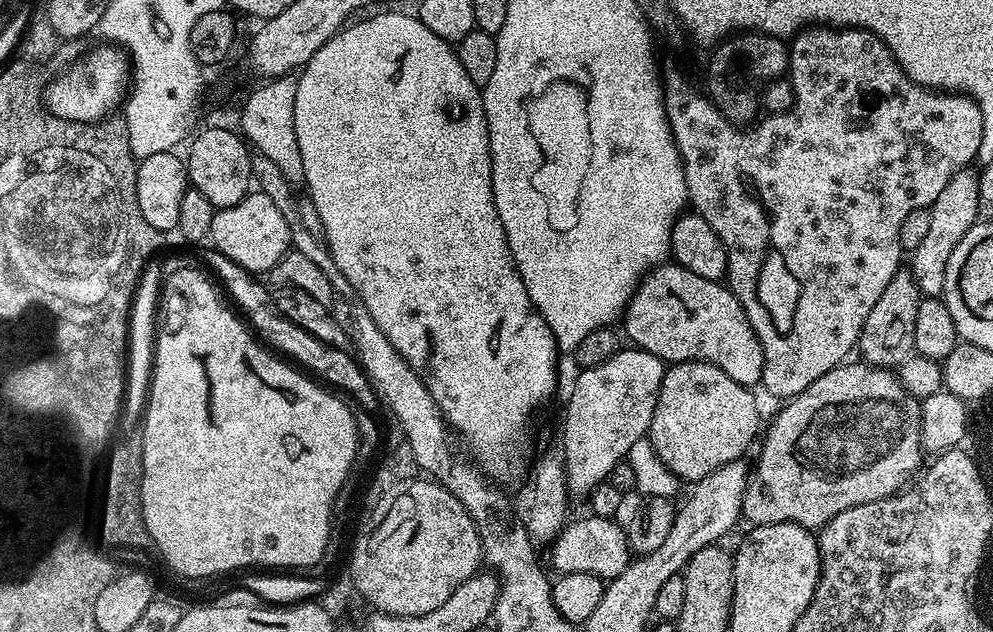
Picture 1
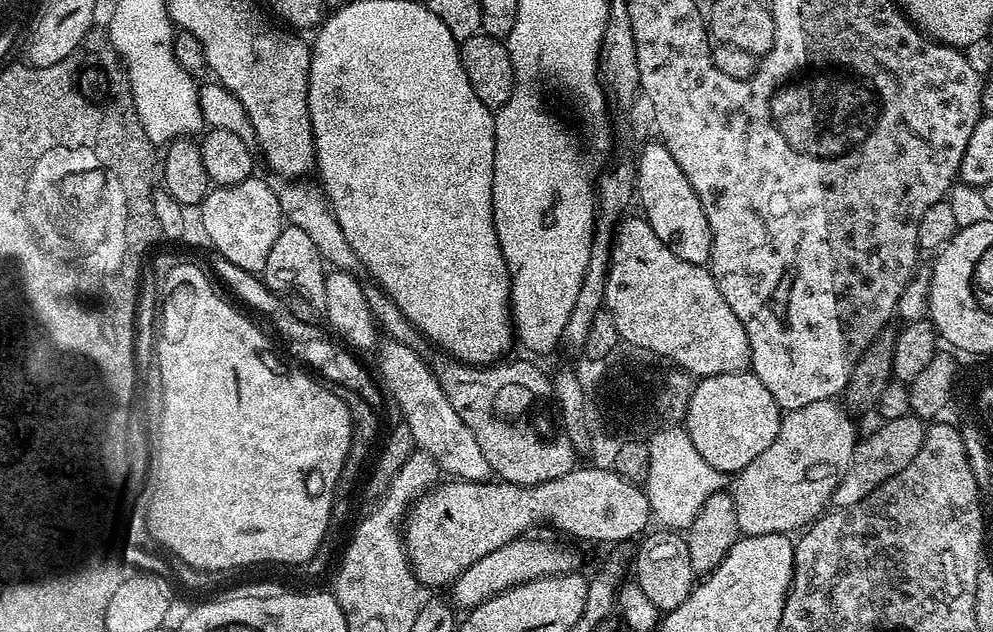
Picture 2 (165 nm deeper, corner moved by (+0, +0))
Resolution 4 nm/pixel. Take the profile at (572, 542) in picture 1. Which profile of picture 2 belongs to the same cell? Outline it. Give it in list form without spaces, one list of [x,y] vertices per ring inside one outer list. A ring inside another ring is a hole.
[[[532,538],[511,540],[506,546],[486,554],[486,558],[478,558],[478,562],[474,562],[474,566],[467,568],[457,580],[452,581],[450,591],[452,591],[453,601],[451,600],[451,603],[457,609],[471,610],[489,600],[491,596],[497,596],[498,593],[504,592],[508,588],[547,576],[572,574],[579,569],[576,567],[580,564],[580,556],[568,545],[555,544],[552,540],[528,539]]]

